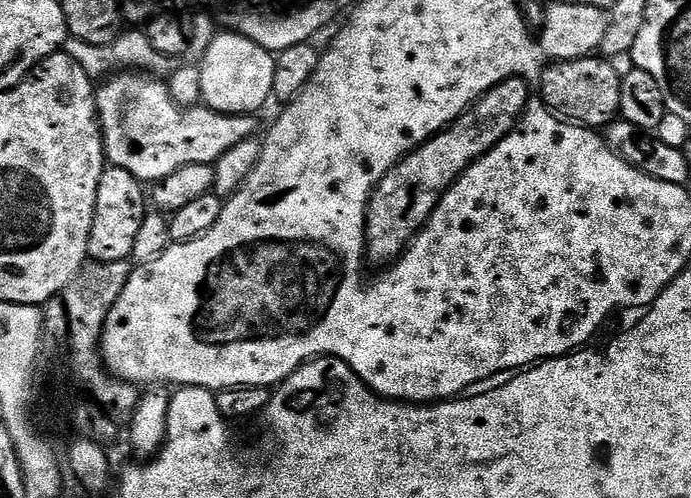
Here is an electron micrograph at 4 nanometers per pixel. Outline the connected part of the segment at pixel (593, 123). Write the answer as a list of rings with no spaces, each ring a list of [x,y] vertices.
[[[595,55],[582,56],[578,60],[561,60],[559,62],[552,62],[543,69],[542,77],[544,81],[541,82],[540,88],[542,99],[545,103],[559,113],[561,116],[575,120],[584,126],[591,126],[593,129],[600,130],[612,123],[621,115],[620,111],[620,96],[622,93],[622,72],[615,68],[613,61],[608,58],[604,60],[596,60]]]

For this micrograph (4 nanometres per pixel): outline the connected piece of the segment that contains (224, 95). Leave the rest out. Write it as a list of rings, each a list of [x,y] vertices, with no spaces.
[[[236,30],[228,31],[232,32],[224,32],[211,42],[203,62],[200,62],[201,101],[215,112],[246,116],[258,111],[268,100],[271,101],[276,59],[273,53],[249,36]]]

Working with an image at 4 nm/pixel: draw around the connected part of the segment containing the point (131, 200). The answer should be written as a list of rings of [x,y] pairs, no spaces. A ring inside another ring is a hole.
[[[108,166],[104,169],[104,177],[98,190],[98,202],[94,226],[88,243],[88,254],[93,261],[114,262],[128,260],[134,253],[134,242],[138,242],[138,230],[142,230],[142,222],[146,215],[145,185],[130,170]]]

